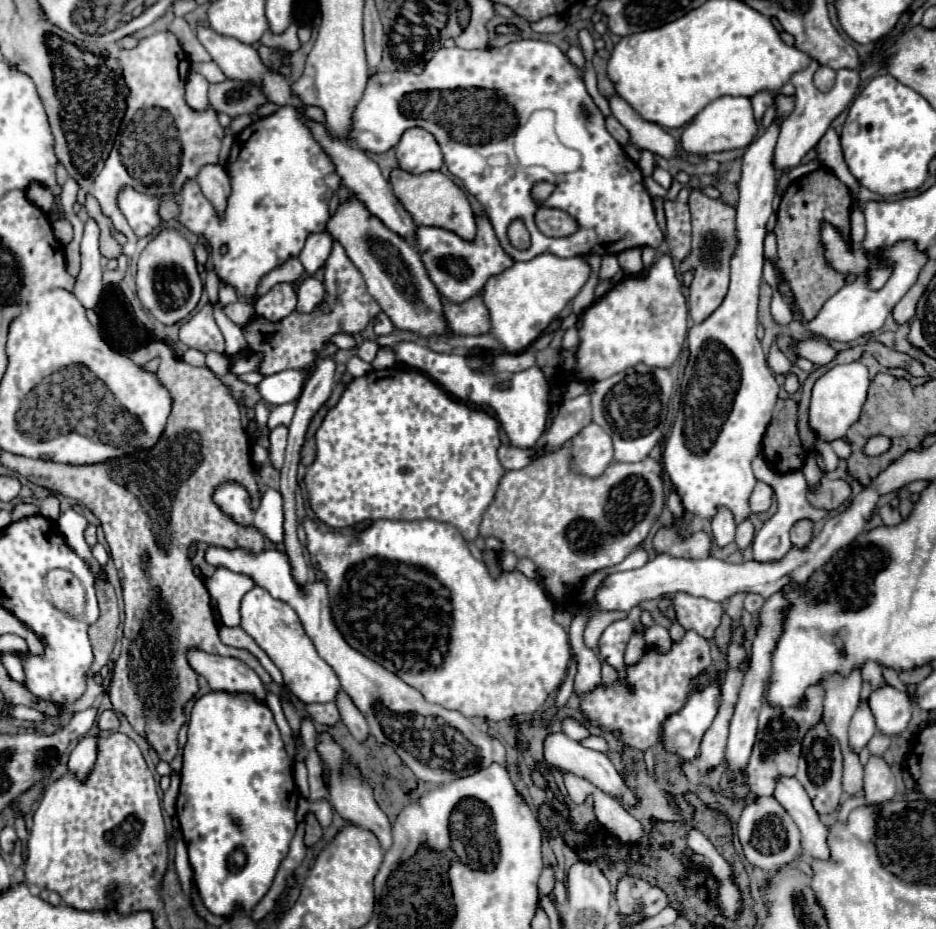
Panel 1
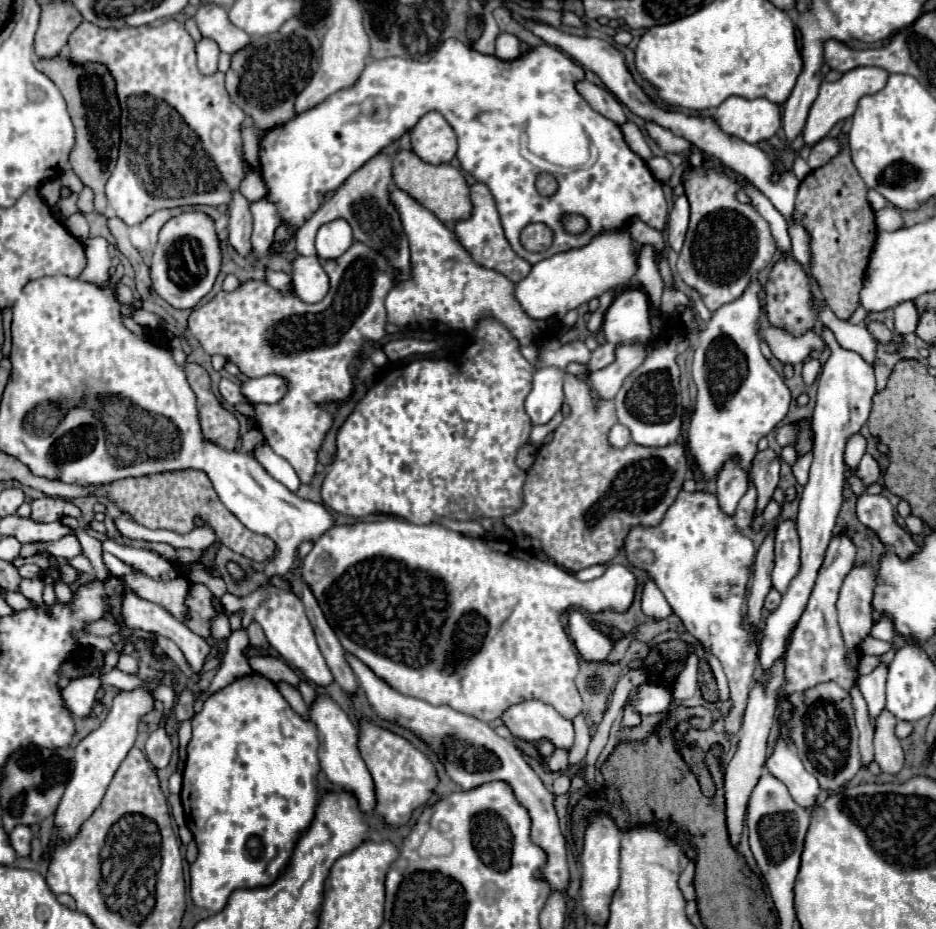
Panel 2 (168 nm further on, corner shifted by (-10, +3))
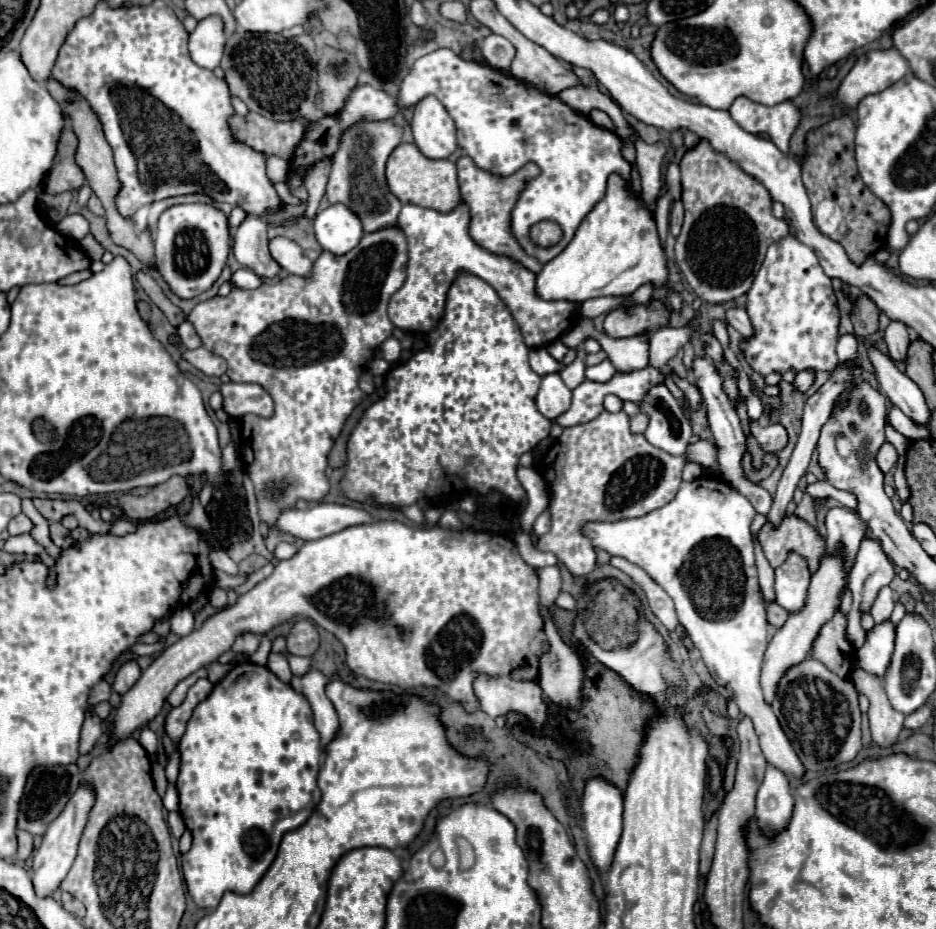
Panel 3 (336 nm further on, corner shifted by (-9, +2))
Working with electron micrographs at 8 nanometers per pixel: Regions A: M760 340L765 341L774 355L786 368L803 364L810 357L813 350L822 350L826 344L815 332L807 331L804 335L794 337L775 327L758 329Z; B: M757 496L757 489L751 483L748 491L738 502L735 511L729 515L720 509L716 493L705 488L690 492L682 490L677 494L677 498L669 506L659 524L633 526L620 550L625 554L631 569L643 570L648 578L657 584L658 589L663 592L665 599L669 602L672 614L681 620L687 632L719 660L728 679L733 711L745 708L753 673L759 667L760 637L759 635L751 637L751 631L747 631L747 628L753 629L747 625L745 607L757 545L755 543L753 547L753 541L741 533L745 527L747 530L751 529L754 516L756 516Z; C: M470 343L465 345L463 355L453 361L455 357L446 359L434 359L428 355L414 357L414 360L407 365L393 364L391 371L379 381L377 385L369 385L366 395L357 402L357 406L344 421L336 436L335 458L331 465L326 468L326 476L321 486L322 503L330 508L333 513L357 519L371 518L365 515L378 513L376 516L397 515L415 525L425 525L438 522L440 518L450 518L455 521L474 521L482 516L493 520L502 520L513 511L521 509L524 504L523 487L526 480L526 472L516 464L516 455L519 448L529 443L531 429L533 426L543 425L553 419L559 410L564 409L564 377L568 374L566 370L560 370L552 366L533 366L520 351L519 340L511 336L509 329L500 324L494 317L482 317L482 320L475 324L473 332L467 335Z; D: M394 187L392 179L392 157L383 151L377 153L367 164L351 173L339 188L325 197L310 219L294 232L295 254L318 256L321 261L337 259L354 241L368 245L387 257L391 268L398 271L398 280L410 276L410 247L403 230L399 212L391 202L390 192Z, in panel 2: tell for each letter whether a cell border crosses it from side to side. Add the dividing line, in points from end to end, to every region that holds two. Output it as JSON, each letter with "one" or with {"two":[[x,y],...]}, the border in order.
{"A":"one","B":"one","C":{"two":[[535,367],[531,378],[530,390],[523,402],[523,408],[533,425]]},"D":{"two":[[354,240],[348,223],[341,217],[334,218],[325,222],[315,233],[316,255]]}}

